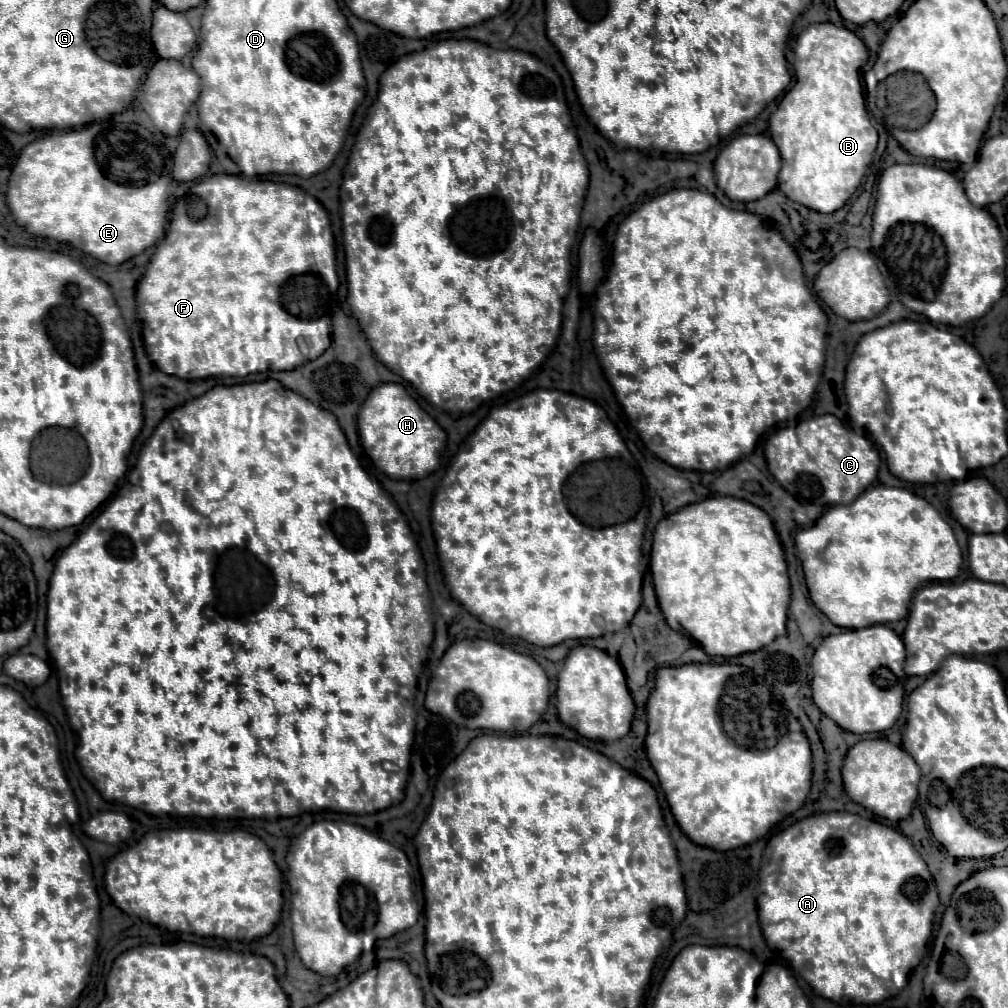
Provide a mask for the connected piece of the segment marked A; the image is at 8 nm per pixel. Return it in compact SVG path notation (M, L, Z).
M848 812L818 813L796 821L794 825L790 825L769 838L764 853L766 854L763 854L764 861L759 873L760 895L756 902L758 922L763 934L762 939L765 939L768 947L780 951L786 959L790 959L794 971L804 981L808 981L820 997L826 997L826 999L843 1005L859 1005L860 1003L872 1005L872 1003L880 1003L880 1001L896 995L907 985L912 971L924 955L926 941L932 933L932 917L938 907L938 891L936 891L934 879L932 879L924 859L918 855L918 851L914 849L914 845L910 843L910 839L906 835L902 835L900 831L896 831L888 825L868 821L868 819L862 819L860 815Z

